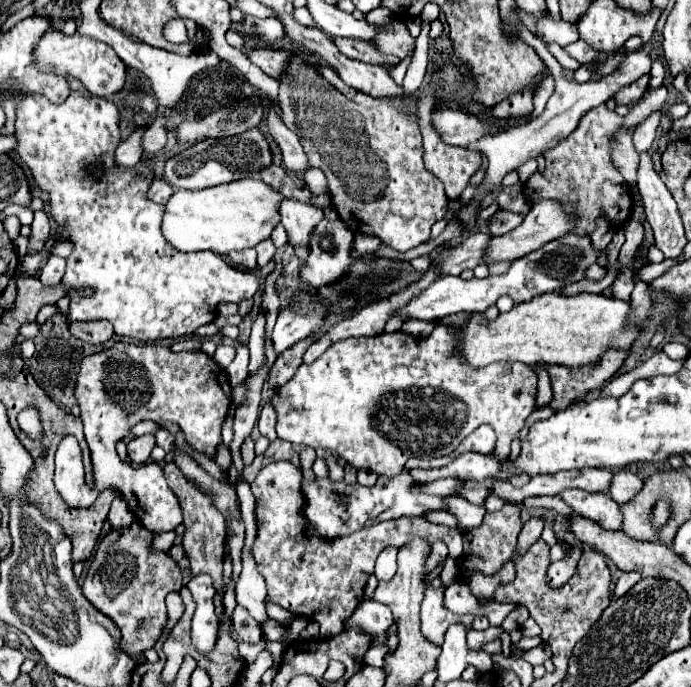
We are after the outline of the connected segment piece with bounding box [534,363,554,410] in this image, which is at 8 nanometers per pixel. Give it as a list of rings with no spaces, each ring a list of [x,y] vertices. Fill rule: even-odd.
[[[538,363],[536,366],[536,372],[538,372],[538,392],[536,392],[536,410],[540,410],[540,408],[544,408],[544,406],[548,406],[550,402],[552,402],[552,398],[554,398],[554,392],[552,392],[552,388],[550,388],[550,378],[548,378],[548,374],[544,372],[544,363]]]

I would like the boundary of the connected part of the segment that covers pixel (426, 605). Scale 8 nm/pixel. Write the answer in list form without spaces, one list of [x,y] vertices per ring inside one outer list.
[[[428,586],[424,590],[424,600],[422,600],[422,610],[420,610],[420,620],[422,620],[422,636],[434,642],[436,646],[442,644],[444,632],[448,630],[450,624],[464,624],[466,628],[472,626],[472,616],[470,614],[452,614],[450,610],[444,608],[444,590],[442,588],[432,588]]]

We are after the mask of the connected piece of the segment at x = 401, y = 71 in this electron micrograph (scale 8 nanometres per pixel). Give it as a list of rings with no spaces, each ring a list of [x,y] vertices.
[[[408,56],[408,58],[403,59],[400,64],[398,64],[398,66],[392,68],[392,72],[390,72],[390,74],[392,74],[392,80],[394,80],[394,82],[398,82],[398,84],[403,83],[407,68],[411,60],[412,56]]]

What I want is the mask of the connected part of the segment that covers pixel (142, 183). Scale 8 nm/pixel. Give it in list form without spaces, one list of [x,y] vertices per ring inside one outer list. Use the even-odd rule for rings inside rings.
[[[70,92],[70,96],[66,98],[64,104],[54,106],[42,94],[22,94],[22,96],[18,96],[18,106],[16,106],[16,132],[14,132],[14,136],[16,136],[14,152],[30,168],[34,184],[42,192],[48,194],[50,216],[56,222],[56,234],[54,234],[54,238],[60,238],[64,242],[68,240],[68,242],[74,244],[74,250],[72,250],[72,254],[66,260],[68,262],[66,264],[66,274],[62,278],[62,286],[66,288],[66,296],[70,298],[70,308],[68,308],[68,316],[66,316],[66,322],[68,324],[72,324],[72,322],[108,320],[114,326],[114,332],[118,336],[140,340],[140,342],[152,342],[152,340],[158,340],[158,338],[182,338],[182,336],[194,334],[198,326],[210,324],[214,320],[214,310],[218,308],[218,304],[222,304],[222,302],[240,302],[240,300],[246,300],[248,296],[252,296],[252,294],[258,292],[260,280],[252,272],[244,272],[244,270],[238,270],[238,268],[226,264],[214,252],[200,252],[200,254],[198,252],[194,252],[194,254],[188,252],[186,254],[186,252],[176,252],[174,248],[168,248],[168,244],[164,244],[162,232],[160,232],[164,206],[154,204],[152,200],[146,198],[148,188],[150,188],[150,184],[154,180],[154,168],[148,166],[148,164],[144,164],[144,162],[140,162],[140,164],[136,164],[132,168],[124,168],[124,166],[118,166],[118,162],[114,158],[114,150],[120,144],[120,112],[118,112],[118,108],[116,108],[114,102],[110,102],[106,98],[98,98],[98,96],[84,96],[82,92]],[[86,288],[90,288],[94,294],[90,294],[90,296],[80,294],[80,290],[86,290]]]

